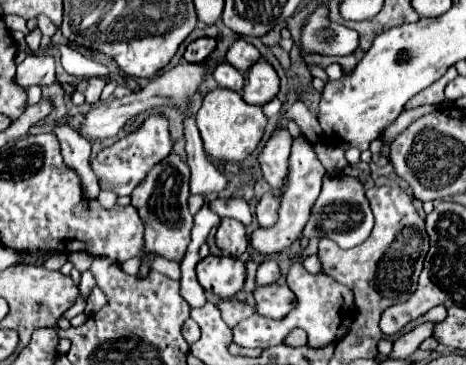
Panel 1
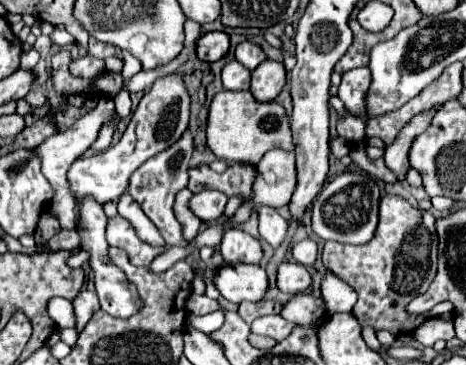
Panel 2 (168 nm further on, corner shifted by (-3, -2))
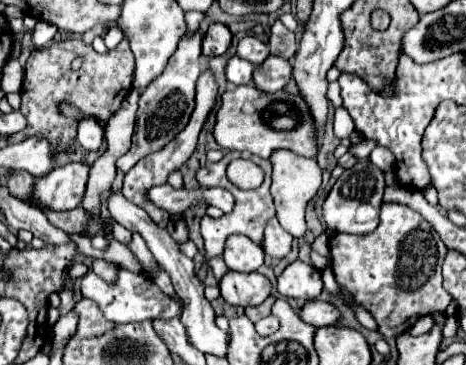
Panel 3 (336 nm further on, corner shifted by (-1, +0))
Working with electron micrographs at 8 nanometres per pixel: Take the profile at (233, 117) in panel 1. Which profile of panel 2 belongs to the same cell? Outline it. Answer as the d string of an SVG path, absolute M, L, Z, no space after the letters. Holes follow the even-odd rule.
M221 90L209 108L207 116L207 146L219 160L227 160L233 164L257 164L265 152L271 148L293 150L293 140L289 130L281 130L279 126L289 124L283 106L277 102L257 102L249 92L231 92Z

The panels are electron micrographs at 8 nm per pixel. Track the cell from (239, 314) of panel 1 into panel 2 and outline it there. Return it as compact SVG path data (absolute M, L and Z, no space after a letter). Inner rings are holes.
M243 302L243 304L239 304L239 316L247 322L247 324L251 324L257 316L261 316L259 314L259 304L257 302Z

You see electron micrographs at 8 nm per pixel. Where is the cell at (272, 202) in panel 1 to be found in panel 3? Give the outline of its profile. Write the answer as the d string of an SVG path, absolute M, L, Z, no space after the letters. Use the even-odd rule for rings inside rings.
M271 218L265 226L265 240L263 240L263 250L265 254L269 254L271 258L285 258L291 250L293 236L281 228L277 218Z

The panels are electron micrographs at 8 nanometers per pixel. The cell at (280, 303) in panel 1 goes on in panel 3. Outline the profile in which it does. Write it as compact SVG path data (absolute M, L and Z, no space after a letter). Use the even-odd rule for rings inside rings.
M313 300L313 302L307 302L303 306L301 318L307 324L311 324L311 326L321 328L321 326L333 326L333 324L337 324L341 314L339 314L337 306L333 306L329 302L323 302L323 300Z

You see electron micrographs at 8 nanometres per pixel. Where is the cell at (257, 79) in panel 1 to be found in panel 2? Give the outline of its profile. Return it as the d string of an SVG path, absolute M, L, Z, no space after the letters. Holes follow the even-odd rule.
M265 60L253 70L251 94L257 102L273 102L285 86L285 68L275 60Z

